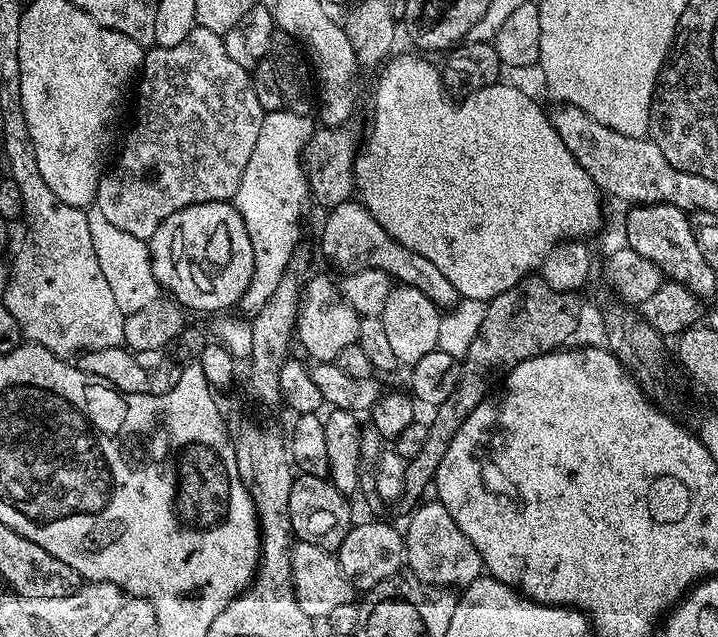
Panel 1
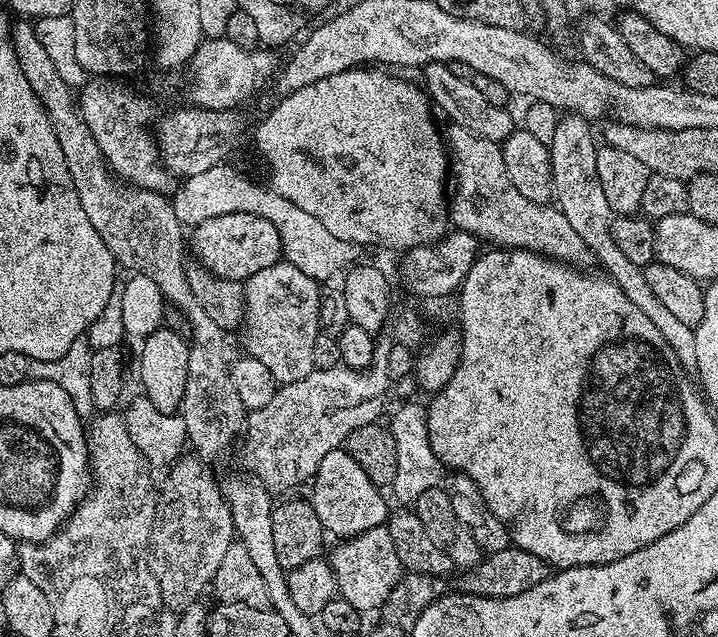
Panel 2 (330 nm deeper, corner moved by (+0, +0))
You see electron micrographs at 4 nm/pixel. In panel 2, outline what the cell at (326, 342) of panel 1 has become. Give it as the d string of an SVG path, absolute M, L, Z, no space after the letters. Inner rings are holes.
M281 262L258 270L244 284L244 349L258 358L277 385L298 382L314 371L314 346L320 331L321 281L302 274L298 266Z

